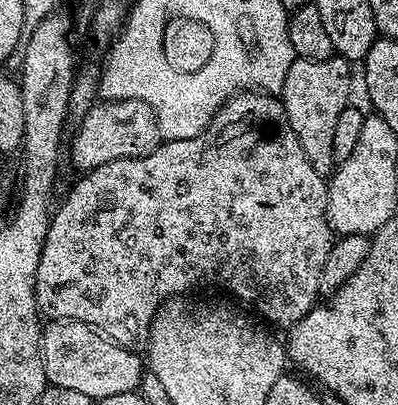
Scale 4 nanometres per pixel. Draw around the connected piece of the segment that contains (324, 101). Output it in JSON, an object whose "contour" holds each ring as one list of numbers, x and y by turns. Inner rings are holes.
{"contour":[[333,55,329,60,296,58,286,73,285,84,278,93,284,113,306,154,310,166,322,177,331,177,338,161,334,158,334,129,342,110,350,106,348,95,352,92,353,65,342,56]]}

